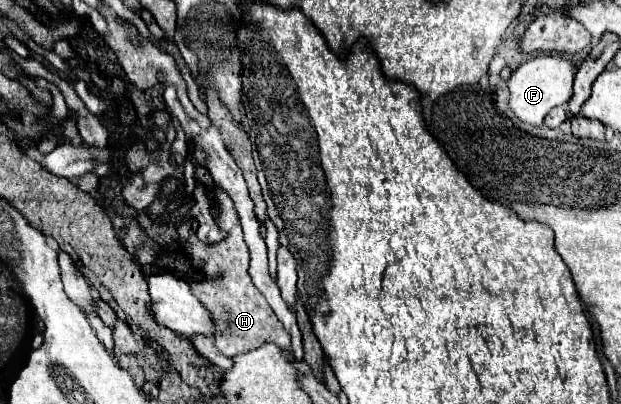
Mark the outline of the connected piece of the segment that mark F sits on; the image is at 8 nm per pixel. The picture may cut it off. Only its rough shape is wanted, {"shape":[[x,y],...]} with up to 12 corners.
{"shape":[[539,54],[509,78],[511,110],[541,126],[571,98],[577,64]]}

